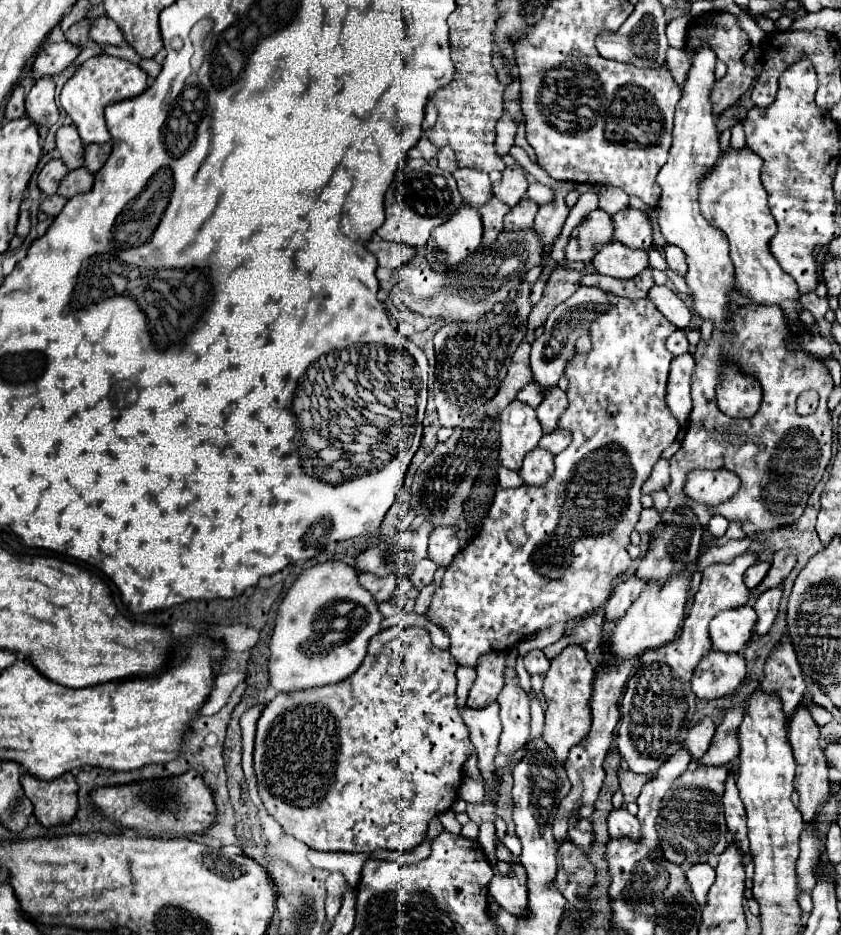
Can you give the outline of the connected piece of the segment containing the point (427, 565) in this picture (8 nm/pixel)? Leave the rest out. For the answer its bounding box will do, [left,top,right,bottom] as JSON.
[411,557,439,589]

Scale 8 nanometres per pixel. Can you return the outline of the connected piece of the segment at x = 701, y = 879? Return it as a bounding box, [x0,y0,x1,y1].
[687,863,715,907]

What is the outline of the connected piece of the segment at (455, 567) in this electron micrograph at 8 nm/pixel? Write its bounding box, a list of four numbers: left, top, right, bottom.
[425,295,679,669]

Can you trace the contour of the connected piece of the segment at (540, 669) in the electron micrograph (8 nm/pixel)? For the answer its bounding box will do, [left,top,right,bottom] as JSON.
[523,651,551,675]

